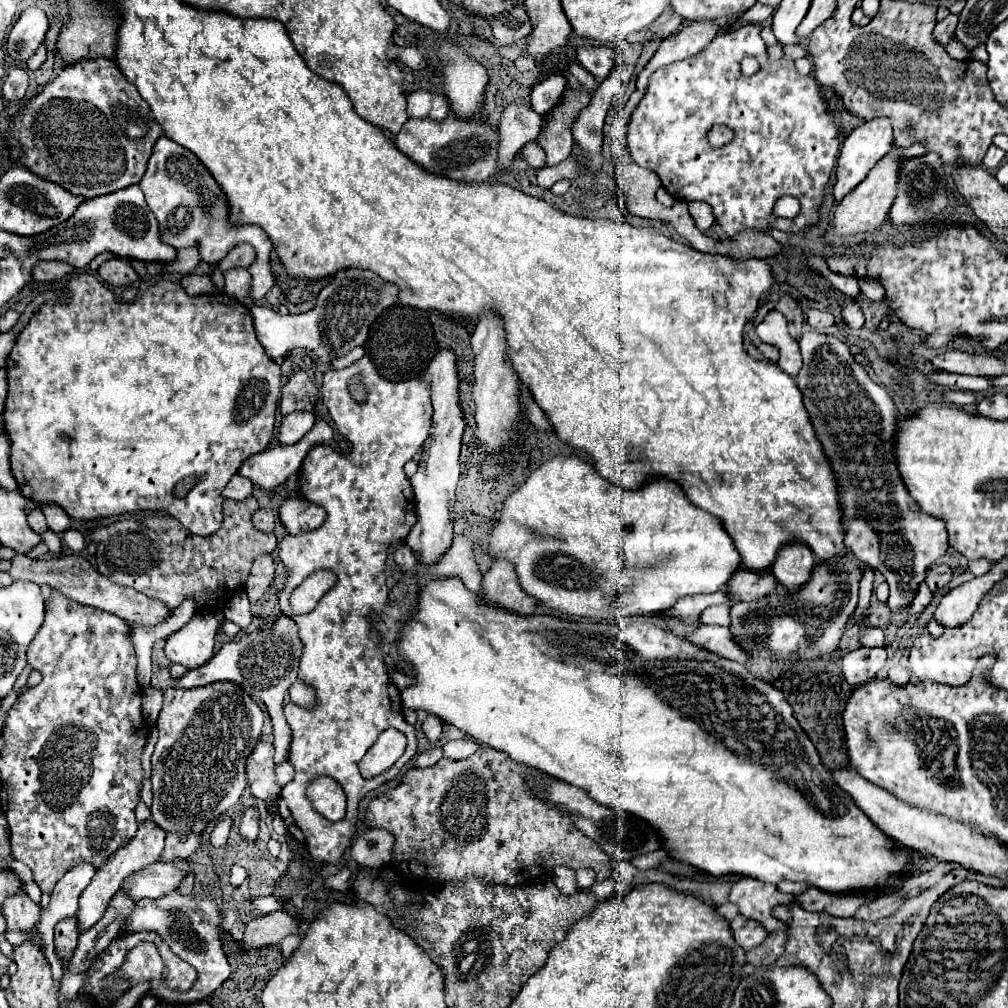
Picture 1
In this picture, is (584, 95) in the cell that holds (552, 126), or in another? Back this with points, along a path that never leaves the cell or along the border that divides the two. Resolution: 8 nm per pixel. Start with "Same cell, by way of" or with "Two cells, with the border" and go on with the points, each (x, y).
Same cell, by way of (569, 111)

